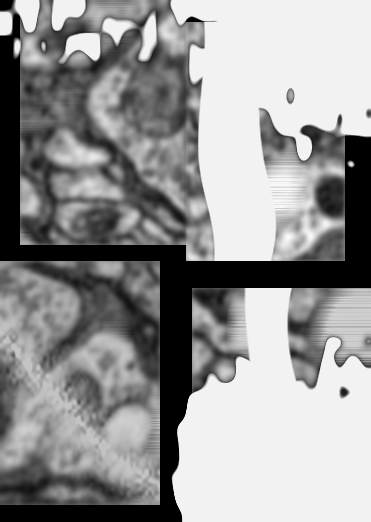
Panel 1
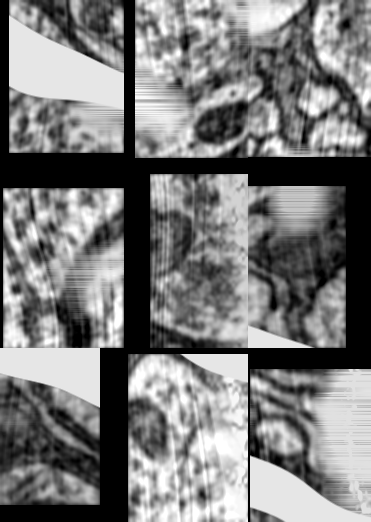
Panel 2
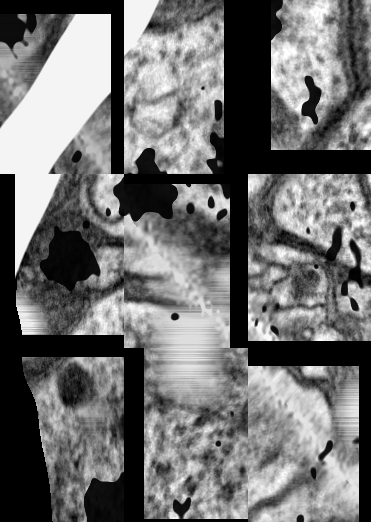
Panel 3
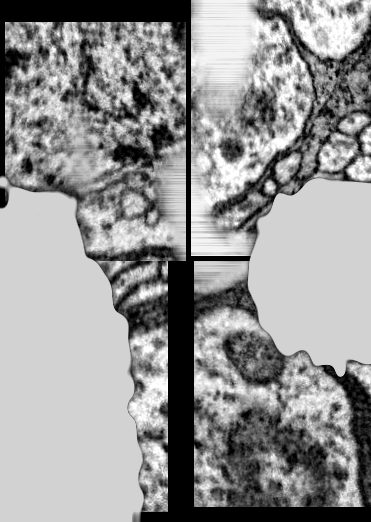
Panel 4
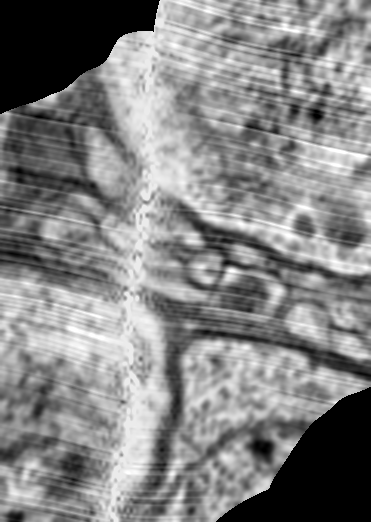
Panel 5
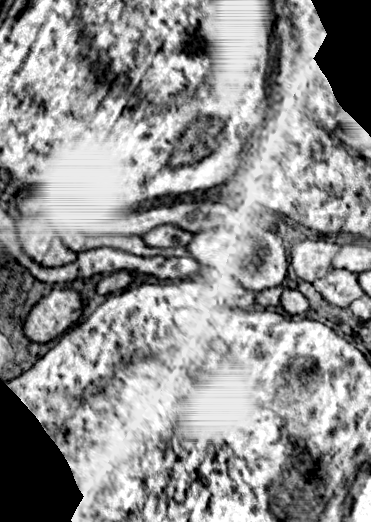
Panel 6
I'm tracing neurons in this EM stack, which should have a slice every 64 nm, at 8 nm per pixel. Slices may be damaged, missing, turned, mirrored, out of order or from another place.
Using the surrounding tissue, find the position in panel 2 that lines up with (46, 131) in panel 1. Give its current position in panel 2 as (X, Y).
(291, 83)

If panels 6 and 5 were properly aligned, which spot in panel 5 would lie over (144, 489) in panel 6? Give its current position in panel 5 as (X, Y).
(267, 45)

